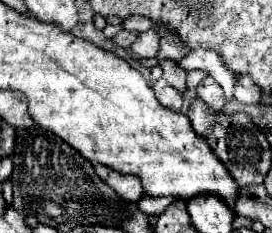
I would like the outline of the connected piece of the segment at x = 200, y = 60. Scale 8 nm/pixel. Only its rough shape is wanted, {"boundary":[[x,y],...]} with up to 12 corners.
{"boundary":[[207,49],[191,51],[177,61],[183,71],[207,71],[233,99],[235,77]]}

